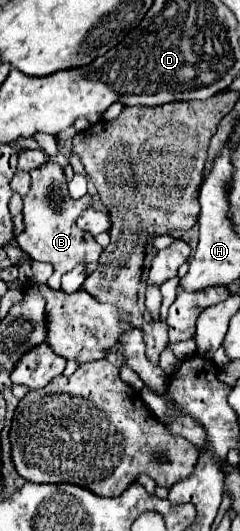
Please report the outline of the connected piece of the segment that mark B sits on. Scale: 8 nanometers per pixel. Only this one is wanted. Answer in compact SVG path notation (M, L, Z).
M45 163L39 169L31 171L31 191L29 195L23 197L23 217L25 217L25 231L17 235L19 247L33 259L33 261L47 261L53 265L53 277L45 281L47 287L58 289L53 285L53 279L61 279L67 271L71 271L75 265L83 263L87 271L91 273L97 267L101 247L95 243L95 239L87 233L81 231L75 221L81 215L83 209L91 205L91 197L85 195L77 201L69 199L67 195L67 183L65 183L65 173L57 163Z

